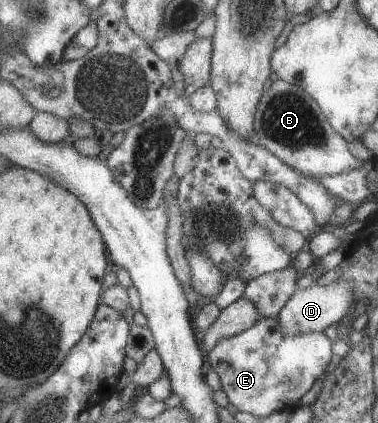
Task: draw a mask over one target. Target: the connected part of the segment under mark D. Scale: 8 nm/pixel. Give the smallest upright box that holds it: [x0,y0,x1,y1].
[277,281,353,335]

